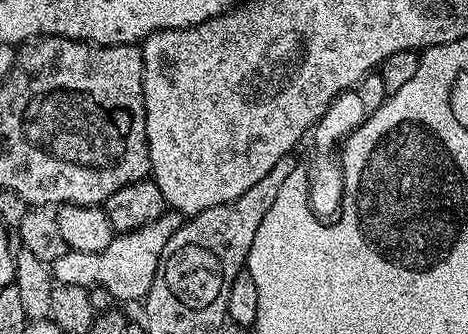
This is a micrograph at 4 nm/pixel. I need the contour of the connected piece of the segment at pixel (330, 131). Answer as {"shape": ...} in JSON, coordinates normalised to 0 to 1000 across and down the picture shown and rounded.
{"shape":[[[761,269],[733,275],[705,311],[697,341],[669,383],[662,401],[667,455],[654,494],[658,521],[658,611],[673,647],[677,680],[722,680],[735,635],[735,512],[722,470],[724,437],[754,404],[784,359],[774,302]]]}

